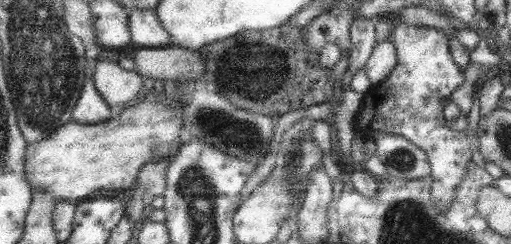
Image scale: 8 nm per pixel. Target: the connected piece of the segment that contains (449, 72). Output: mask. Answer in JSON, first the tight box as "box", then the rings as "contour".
{"box":[355,22,471,211],"contour":[[[394,22],[389,27],[389,39],[394,46],[395,64],[388,77],[378,85],[372,86],[363,94],[359,110],[355,116],[355,135],[398,135],[419,147],[426,154],[429,163],[429,194],[436,211],[449,207],[458,184],[466,175],[471,150],[468,138],[460,131],[446,127],[440,104],[448,101],[452,91],[462,83],[461,69],[452,61],[448,49],[448,38],[438,29],[428,26],[413,26],[407,23]]]}

